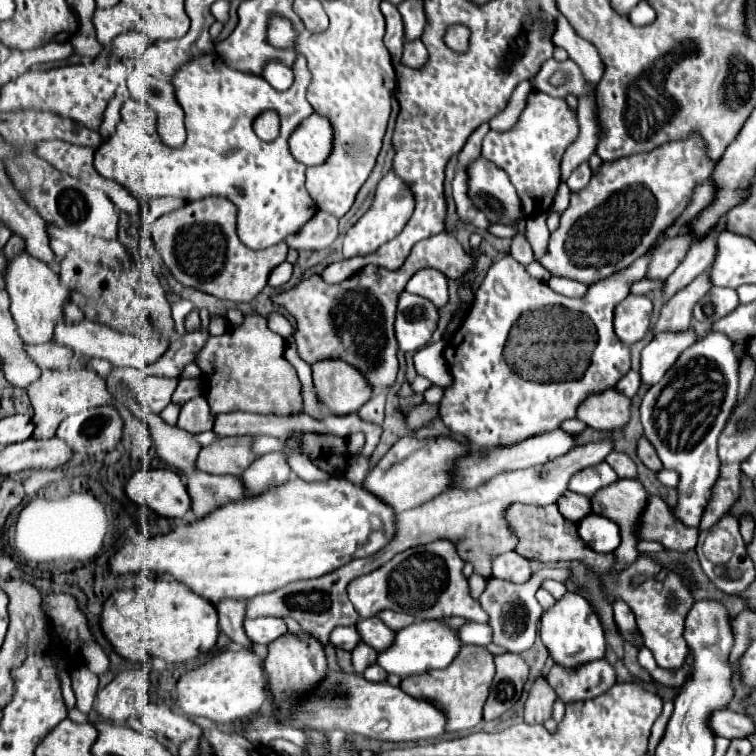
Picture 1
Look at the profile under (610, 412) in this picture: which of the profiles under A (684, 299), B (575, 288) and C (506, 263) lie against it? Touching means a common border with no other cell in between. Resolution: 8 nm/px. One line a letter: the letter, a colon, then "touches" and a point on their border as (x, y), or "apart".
A: apart
B: apart
C: touches (591, 395)

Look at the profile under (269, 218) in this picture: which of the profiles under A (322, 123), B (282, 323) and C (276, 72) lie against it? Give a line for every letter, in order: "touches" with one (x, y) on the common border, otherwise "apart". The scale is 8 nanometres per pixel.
A: touches (290, 136)
B: apart
C: touches (274, 87)

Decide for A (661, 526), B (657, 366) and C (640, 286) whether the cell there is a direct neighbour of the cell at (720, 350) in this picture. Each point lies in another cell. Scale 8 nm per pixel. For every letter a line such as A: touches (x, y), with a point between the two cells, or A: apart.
A: touches (682, 521)
B: touches (674, 362)
C: apart

